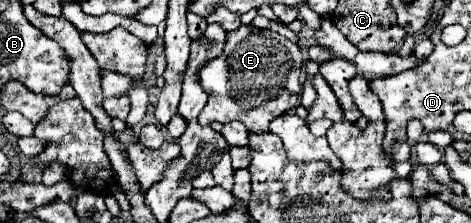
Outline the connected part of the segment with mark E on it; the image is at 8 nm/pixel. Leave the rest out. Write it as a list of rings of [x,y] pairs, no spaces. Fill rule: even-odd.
[[[251,24],[239,26],[229,32],[229,40],[223,54],[201,68],[199,82],[209,94],[209,102],[199,114],[201,126],[211,122],[233,122],[239,120],[249,132],[265,132],[273,118],[285,114],[299,104],[303,90],[301,84],[301,50],[297,44],[289,42],[271,30],[261,30]]]

